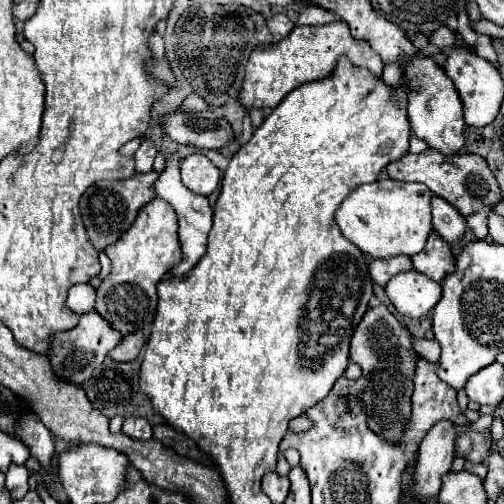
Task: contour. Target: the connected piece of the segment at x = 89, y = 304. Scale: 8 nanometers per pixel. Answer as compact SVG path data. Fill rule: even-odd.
M73 285L69 289L67 307L73 309L75 313L79 313L79 315L91 311L95 307L95 287L91 287L91 285Z

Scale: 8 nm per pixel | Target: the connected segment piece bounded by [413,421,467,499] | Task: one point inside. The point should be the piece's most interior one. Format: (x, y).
(436, 453)

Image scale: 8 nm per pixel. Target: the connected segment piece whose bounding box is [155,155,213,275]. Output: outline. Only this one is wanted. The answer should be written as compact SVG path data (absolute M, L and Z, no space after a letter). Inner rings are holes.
M173 155L167 161L165 171L159 175L157 183L155 183L155 191L157 197L165 199L167 203L173 205L177 217L179 217L179 241L181 241L181 249L183 249L183 259L179 265L175 265L171 269L171 275L185 275L187 271L191 271L199 259L205 255L205 247L207 247L207 235L211 231L211 219L213 219L213 209L207 203L207 197L203 195L195 195L193 191L189 191L183 183L181 183L181 175L179 175L179 157Z

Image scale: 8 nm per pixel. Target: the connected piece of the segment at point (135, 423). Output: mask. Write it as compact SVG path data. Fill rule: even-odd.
M129 417L125 419L123 423L123 433L133 437L133 439L139 439L139 441L147 441L153 437L153 427L149 425L147 419L143 417Z

